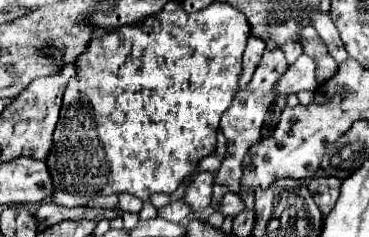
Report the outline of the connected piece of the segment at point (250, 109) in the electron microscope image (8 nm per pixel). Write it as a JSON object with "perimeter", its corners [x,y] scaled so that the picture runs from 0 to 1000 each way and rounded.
{"perimeter":[[[718,207],[702,274],[686,300],[686,333],[675,342],[675,359],[659,384],[642,384],[631,443],[615,460],[615,477],[604,477],[599,494],[599,527],[593,544],[615,544],[615,654],[604,671],[610,722],[588,722],[588,738],[610,738],[615,747],[615,797],[626,814],[648,814],[648,781],[653,781],[653,747],[659,747],[659,662],[669,654],[669,629],[680,612],[691,612],[691,595],[707,595],[707,544],[718,527],[724,502],[724,468],[729,451],[745,435],[751,392],[745,392],[745,350],[756,342],[756,325],[778,300],[778,257],[767,241],[767,215],[745,207]]]}

